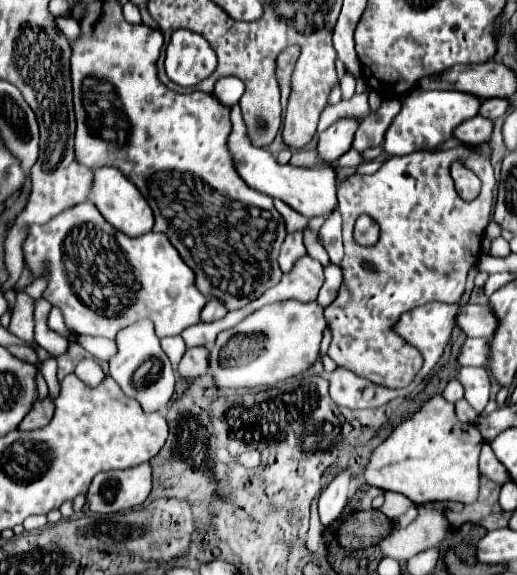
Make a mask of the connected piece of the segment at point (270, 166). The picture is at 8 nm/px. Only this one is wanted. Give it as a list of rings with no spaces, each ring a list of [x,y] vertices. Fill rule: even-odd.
[[[239,105],[231,107],[231,117],[233,117],[233,133],[229,135],[229,149],[233,153],[237,173],[257,191],[269,195],[269,197],[279,197],[287,205],[291,205],[295,211],[299,211],[305,217],[329,217],[335,207],[337,207],[337,173],[333,165],[323,165],[323,167],[311,167],[311,169],[299,169],[291,165],[279,165],[275,155],[269,153],[267,149],[253,147],[247,139],[245,133],[245,123]]]

